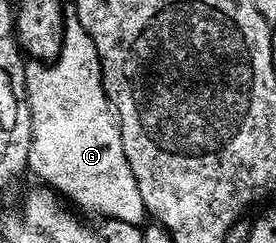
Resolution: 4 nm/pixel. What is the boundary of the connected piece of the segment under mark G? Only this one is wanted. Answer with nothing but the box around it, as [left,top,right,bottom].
[25,16,147,226]

